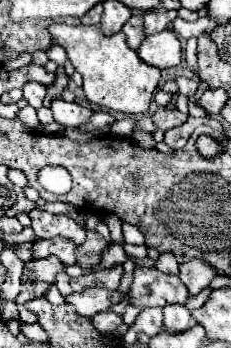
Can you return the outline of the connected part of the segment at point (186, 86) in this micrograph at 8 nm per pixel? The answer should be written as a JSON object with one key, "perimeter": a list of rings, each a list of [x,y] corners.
{"perimeter":[[[179,77],[177,83],[179,83],[179,93],[183,93],[183,95],[187,95],[187,97],[195,95],[195,91],[197,91],[197,87],[199,87],[195,79],[187,79],[187,77]]]}

